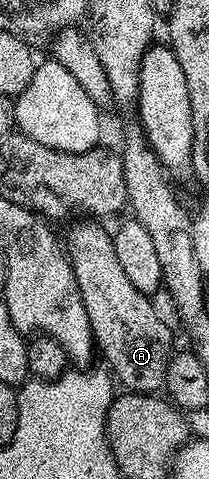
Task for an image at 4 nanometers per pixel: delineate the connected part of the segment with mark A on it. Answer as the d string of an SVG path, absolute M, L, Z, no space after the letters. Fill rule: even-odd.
M79 219L71 229L71 247L69 258L73 275L76 276L77 287L80 288L81 299L84 301L85 312L92 325L92 335L98 352L108 361L114 380L124 390L132 393L155 395L164 388L167 379L167 362L172 356L171 329L163 322L161 314L155 310L155 305L148 294L137 291L133 283L125 276L121 262L117 259L117 251L113 251L112 234L102 229L100 222L95 219Z

